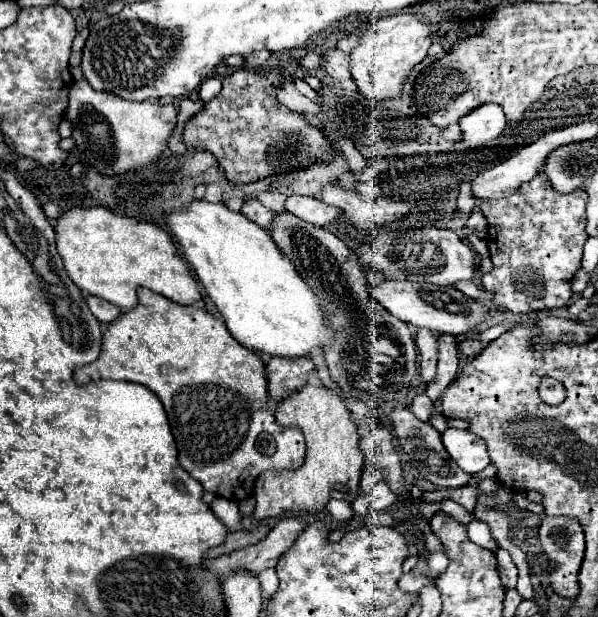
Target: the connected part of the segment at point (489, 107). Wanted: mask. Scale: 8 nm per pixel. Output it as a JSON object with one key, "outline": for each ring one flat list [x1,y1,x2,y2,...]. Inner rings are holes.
{"outline":[[480,104,476,110,460,118,460,128,464,134,462,144,470,148,484,146,496,140,506,126,504,112,496,104]]}

